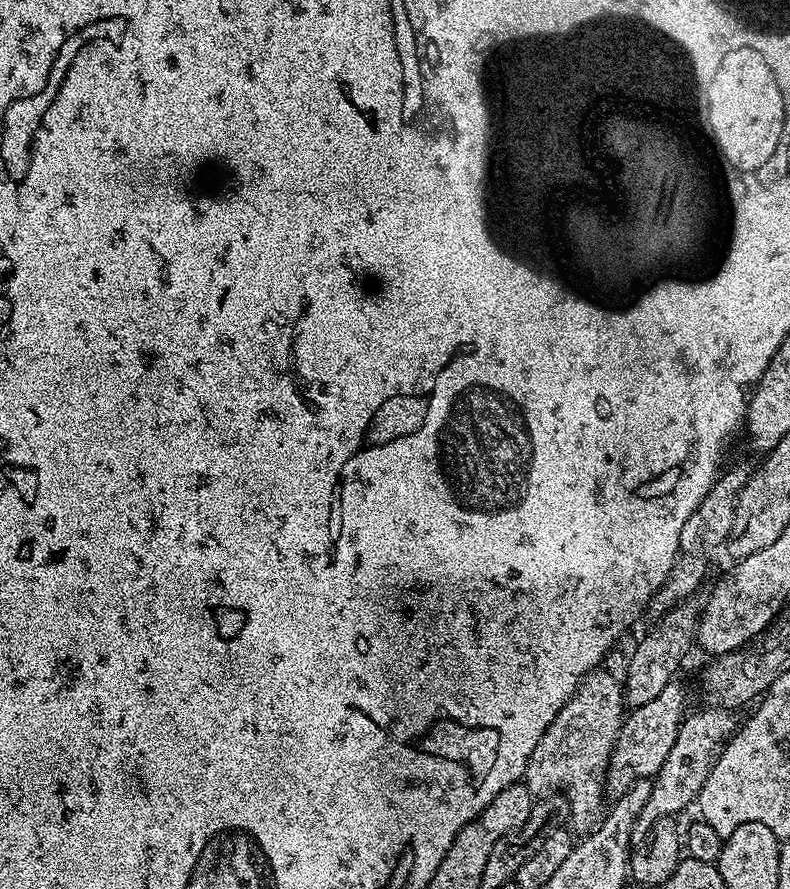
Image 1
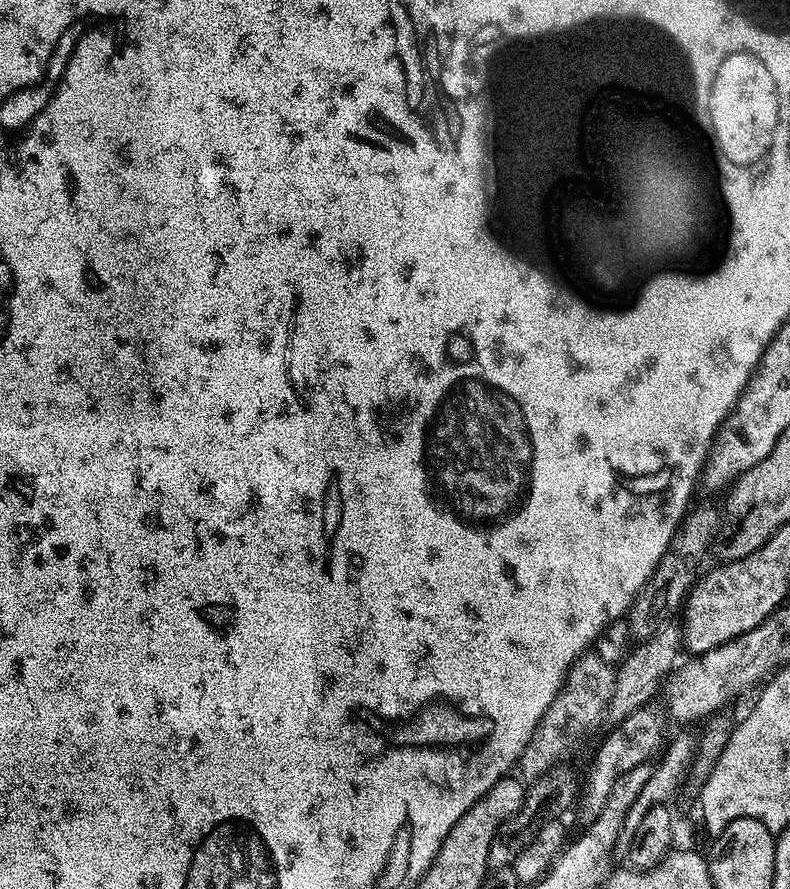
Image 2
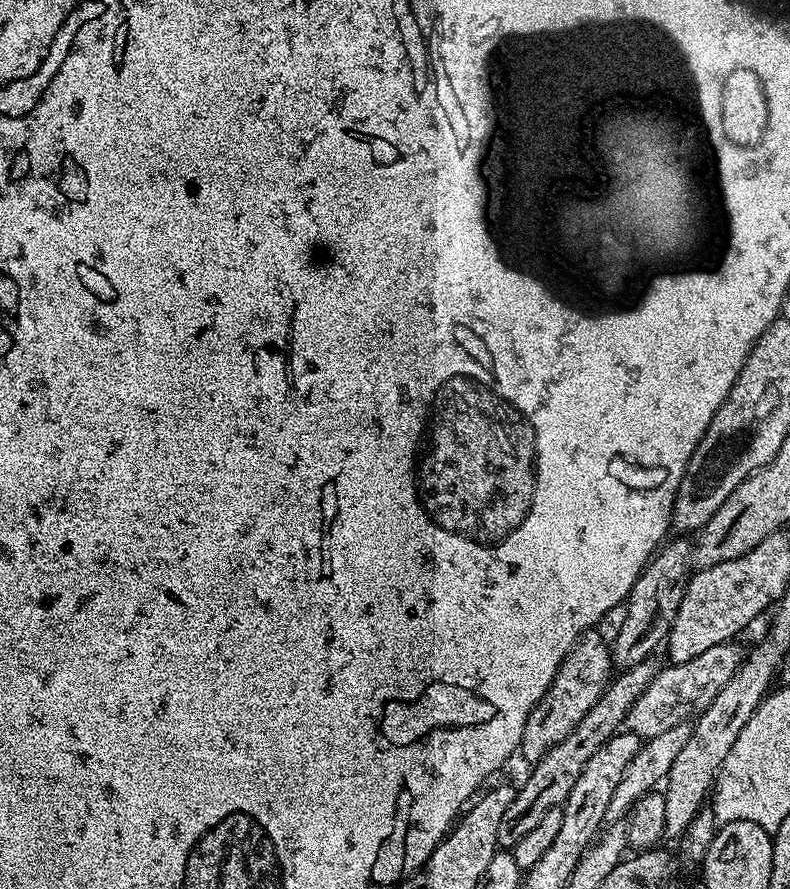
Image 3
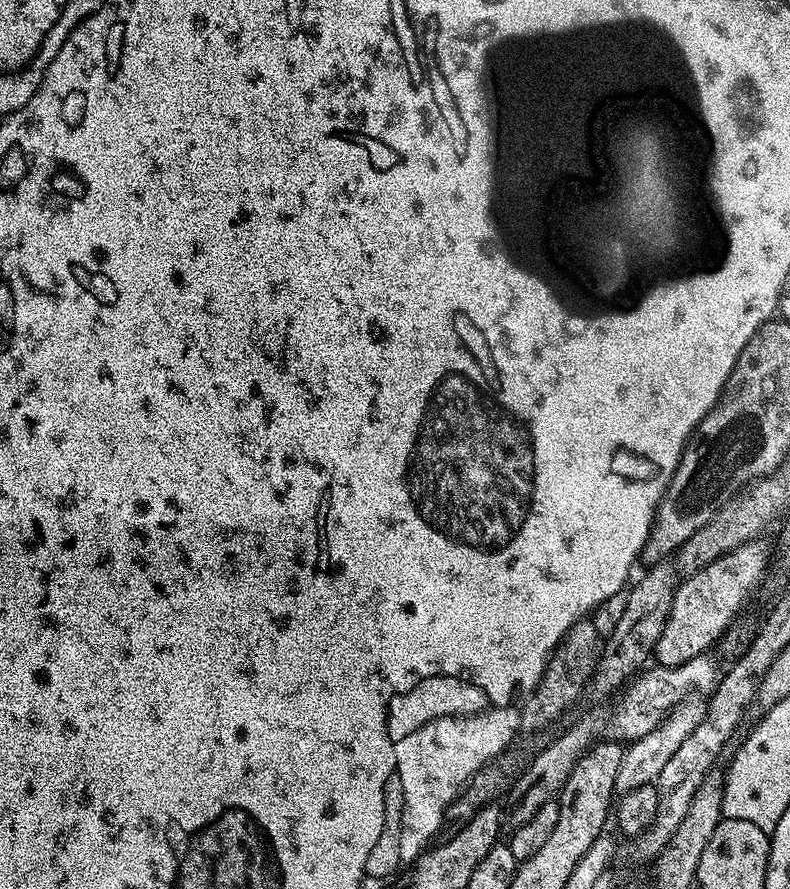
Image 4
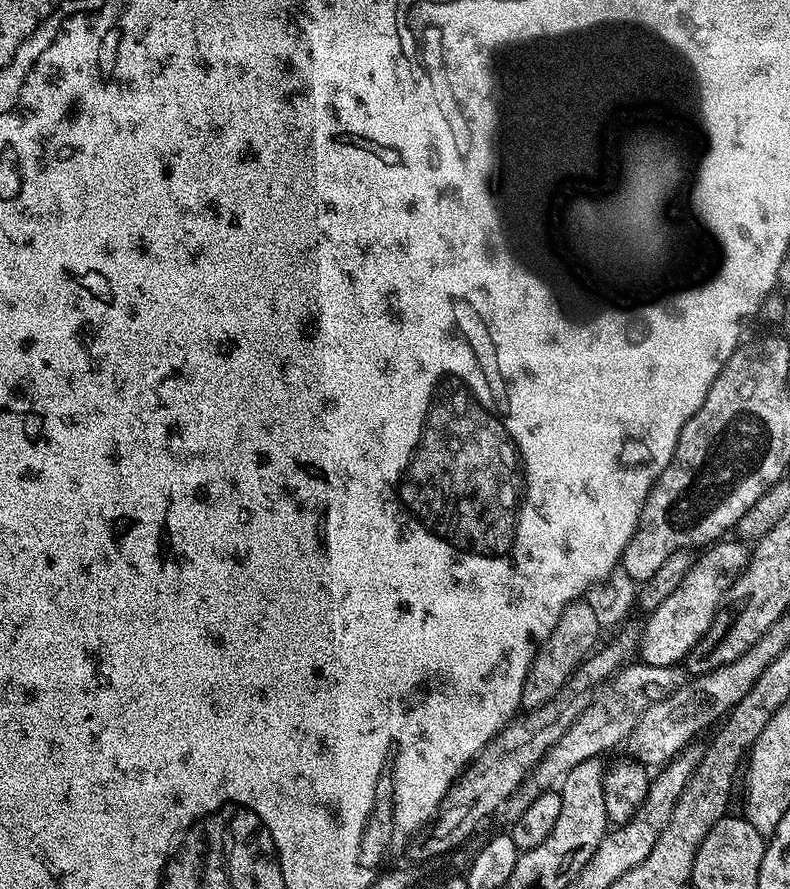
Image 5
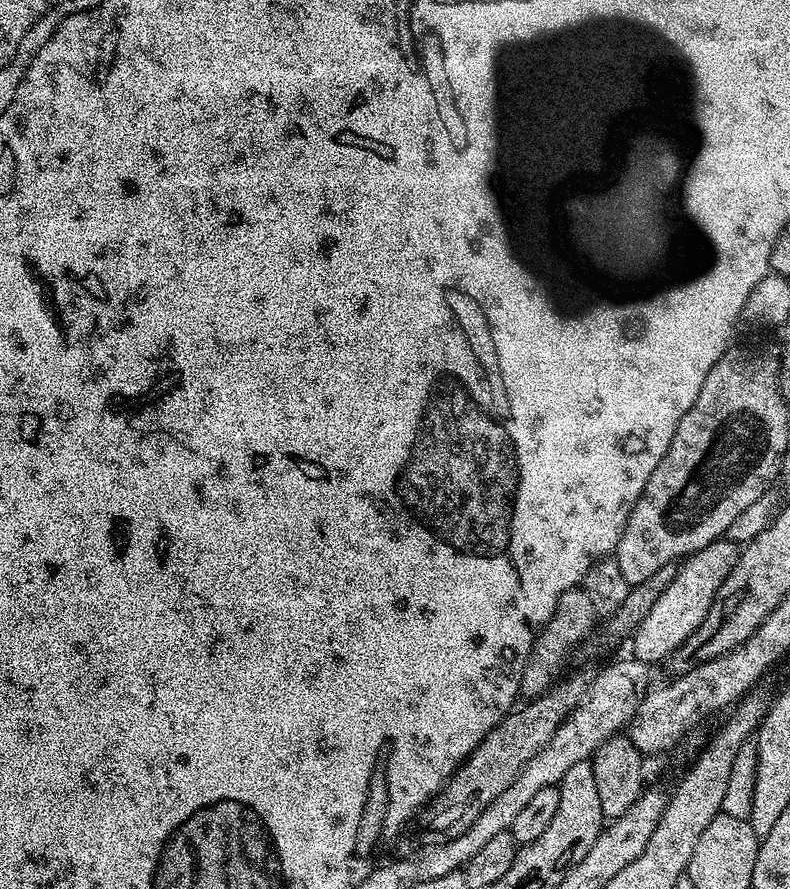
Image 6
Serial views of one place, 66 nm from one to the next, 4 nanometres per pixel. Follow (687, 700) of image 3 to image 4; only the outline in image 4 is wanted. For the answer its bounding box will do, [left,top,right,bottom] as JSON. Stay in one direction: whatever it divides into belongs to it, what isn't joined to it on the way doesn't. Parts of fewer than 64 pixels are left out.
[606,655,718,742]

